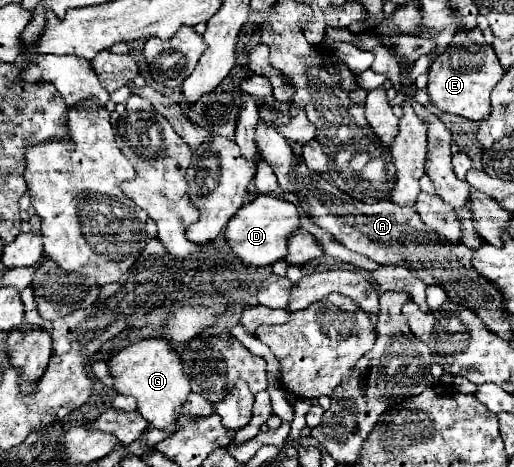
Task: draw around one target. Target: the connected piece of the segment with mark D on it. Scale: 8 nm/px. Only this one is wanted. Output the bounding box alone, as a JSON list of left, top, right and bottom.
[225,194,299,266]

